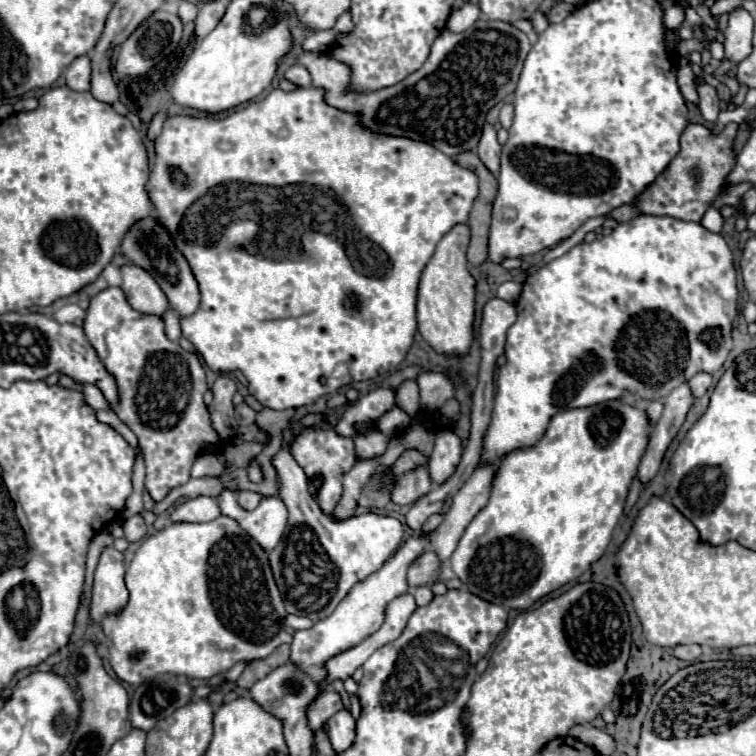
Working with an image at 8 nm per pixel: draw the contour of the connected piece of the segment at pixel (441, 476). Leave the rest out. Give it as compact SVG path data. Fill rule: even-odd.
M439 429L435 435L435 447L429 457L429 475L431 481L441 485L445 483L457 469L461 459L461 441L451 429Z

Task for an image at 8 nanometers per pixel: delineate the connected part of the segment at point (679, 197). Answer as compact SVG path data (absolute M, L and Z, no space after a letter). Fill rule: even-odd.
M689 123L681 135L681 149L669 163L669 167L631 203L625 203L609 213L609 219L617 223L627 223L639 215L669 215L683 221L699 223L715 199L723 193L729 183L729 173L737 163L737 153L733 151L733 141L739 125L729 123L721 133L713 133L705 125Z

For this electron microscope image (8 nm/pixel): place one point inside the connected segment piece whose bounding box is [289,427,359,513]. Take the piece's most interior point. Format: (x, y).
(324, 455)

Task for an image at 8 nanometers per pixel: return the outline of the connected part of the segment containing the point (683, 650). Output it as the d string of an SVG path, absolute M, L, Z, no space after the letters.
M677 645L675 647L675 657L683 661L695 661L701 657L701 653L703 649L699 645Z

